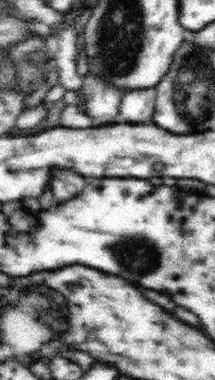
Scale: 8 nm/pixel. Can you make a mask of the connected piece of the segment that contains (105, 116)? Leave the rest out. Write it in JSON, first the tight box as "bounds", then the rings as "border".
{"bounds":[82,72,123,126],"border":[[[88,72],[83,77],[82,90],[84,91],[84,103],[87,116],[90,116],[96,126],[115,124],[119,112],[123,90],[115,88],[98,76]]]}

